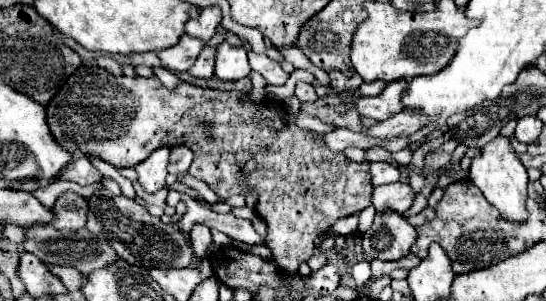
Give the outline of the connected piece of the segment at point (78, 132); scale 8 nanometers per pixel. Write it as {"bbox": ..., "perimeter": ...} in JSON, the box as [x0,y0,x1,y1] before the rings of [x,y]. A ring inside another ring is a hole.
{"bbox":[46,66,372,272],"perimeter":[[[80,66],[66,86],[52,98],[50,106],[46,108],[46,120],[60,142],[62,148],[68,152],[82,150],[84,154],[102,158],[104,162],[124,168],[136,166],[138,162],[146,160],[150,152],[160,146],[188,146],[194,156],[198,158],[198,178],[204,180],[220,198],[230,198],[232,194],[246,194],[254,190],[258,194],[256,212],[268,224],[268,246],[274,254],[278,266],[286,272],[296,272],[298,266],[312,256],[314,238],[326,232],[338,218],[350,216],[354,212],[364,210],[372,202],[372,184],[370,184],[370,164],[368,162],[352,162],[344,154],[332,152],[320,136],[310,134],[304,128],[298,128],[294,122],[286,120],[286,110],[282,104],[272,100],[252,102],[246,90],[210,90],[198,88],[186,82],[180,82],[174,90],[166,88],[164,100],[164,86],[162,82],[152,78],[126,78],[114,76],[104,68],[84,68]],[[202,122],[212,124],[214,140],[206,140]],[[254,158],[256,170],[246,174],[242,172],[244,164]]]}

